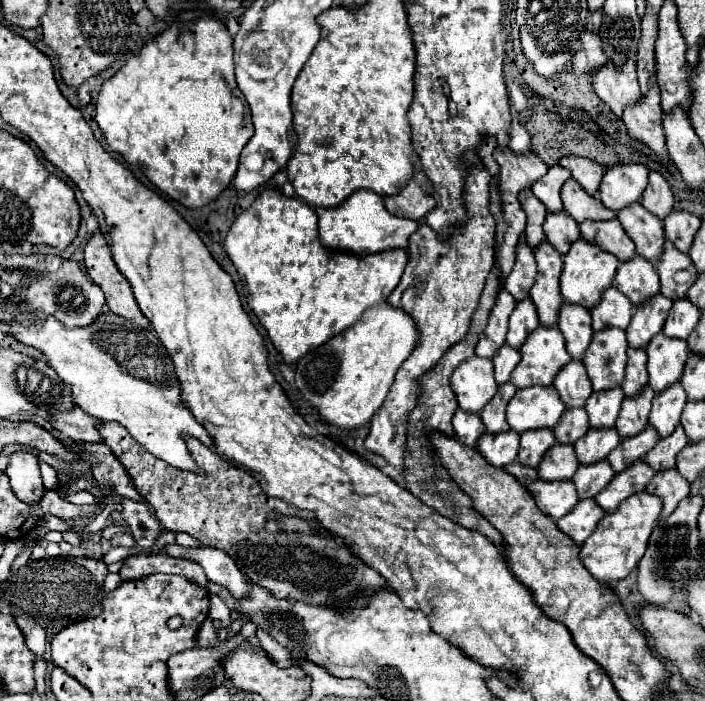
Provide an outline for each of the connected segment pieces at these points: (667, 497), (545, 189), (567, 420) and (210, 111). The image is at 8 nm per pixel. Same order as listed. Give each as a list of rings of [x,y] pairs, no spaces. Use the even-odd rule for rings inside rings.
[[[669,469],[655,473],[653,481],[647,485],[647,493],[663,499],[663,511],[659,519],[667,519],[669,513],[675,511],[679,501],[689,495],[689,483],[681,479],[681,475],[677,475],[677,469]]]
[[[555,165],[547,171],[545,177],[541,177],[541,181],[537,181],[537,185],[533,185],[533,193],[545,203],[545,207],[551,213],[561,213],[563,207],[563,199],[561,199],[561,187],[563,183],[571,177],[569,169],[563,169],[561,165]]]
[[[567,409],[557,423],[555,439],[561,445],[573,445],[577,439],[581,439],[589,431],[589,421],[585,417],[585,409]]]
[[[183,13],[183,27],[169,27],[141,51],[131,57],[111,79],[107,79],[97,97],[97,115],[109,147],[121,153],[127,163],[141,165],[151,183],[171,199],[189,209],[205,207],[217,199],[235,177],[239,153],[253,135],[251,119],[247,119],[245,99],[233,75],[233,39],[211,13]]]

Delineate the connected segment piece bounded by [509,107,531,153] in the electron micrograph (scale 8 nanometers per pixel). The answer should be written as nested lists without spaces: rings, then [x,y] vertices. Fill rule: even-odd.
[[[511,107],[511,115],[513,115],[513,125],[511,125],[511,149],[513,153],[529,153],[531,151],[531,139],[529,139],[529,133],[521,127],[519,119],[517,119],[517,113],[515,109]]]

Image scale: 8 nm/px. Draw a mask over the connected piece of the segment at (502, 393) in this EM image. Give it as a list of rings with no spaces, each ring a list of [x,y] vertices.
[[[503,385],[497,391],[497,397],[493,397],[493,401],[489,401],[489,405],[481,411],[481,419],[487,427],[487,433],[503,433],[509,429],[509,423],[505,419],[505,407],[509,403],[509,399],[515,395],[515,387],[513,385]]]

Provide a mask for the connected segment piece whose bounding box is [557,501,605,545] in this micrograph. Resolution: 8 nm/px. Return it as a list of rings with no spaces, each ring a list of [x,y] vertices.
[[[579,501],[573,513],[561,517],[557,521],[559,529],[567,533],[577,545],[583,545],[583,541],[595,531],[597,523],[603,519],[605,513],[601,513],[601,507],[595,501]]]

